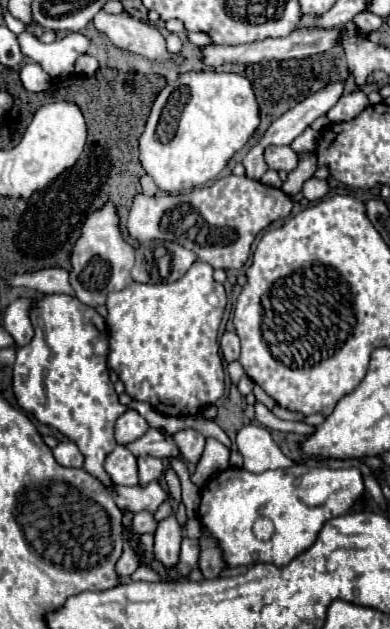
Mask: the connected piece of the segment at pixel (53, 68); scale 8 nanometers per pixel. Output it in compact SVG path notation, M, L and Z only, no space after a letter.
M22 32L18 36L18 44L24 56L38 62L52 78L62 80L73 73L76 58L88 50L90 40L76 32L52 44L42 44L30 32Z

